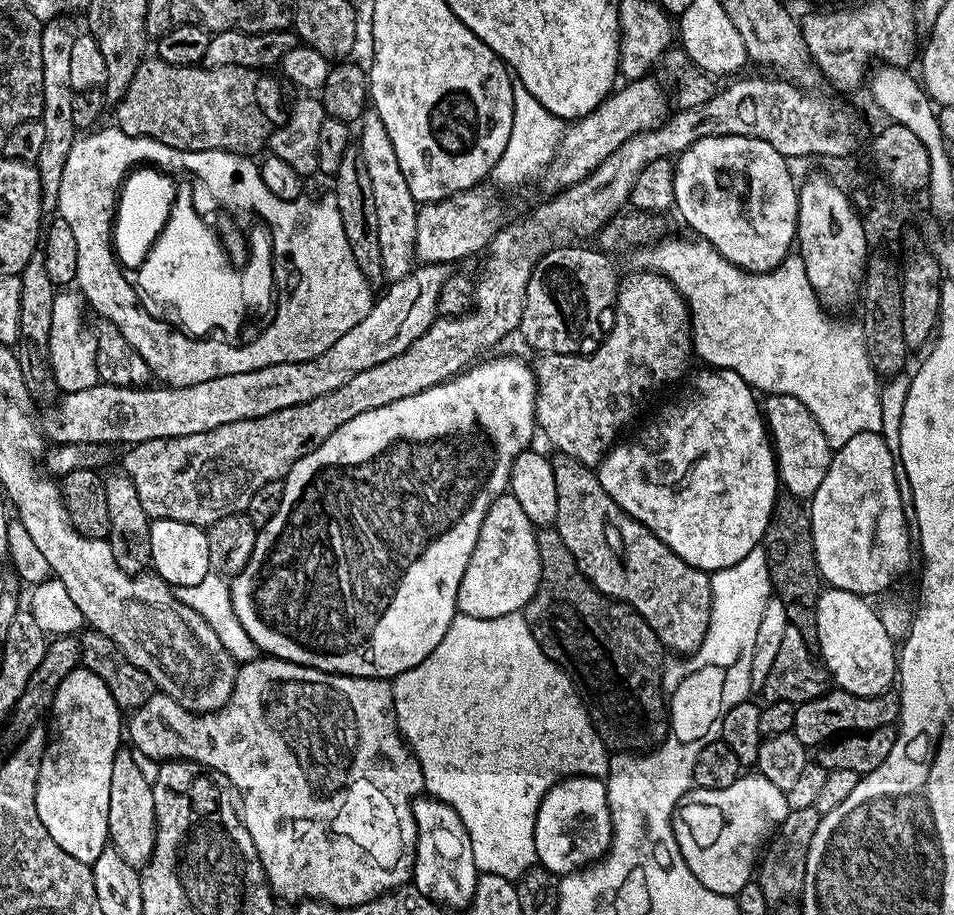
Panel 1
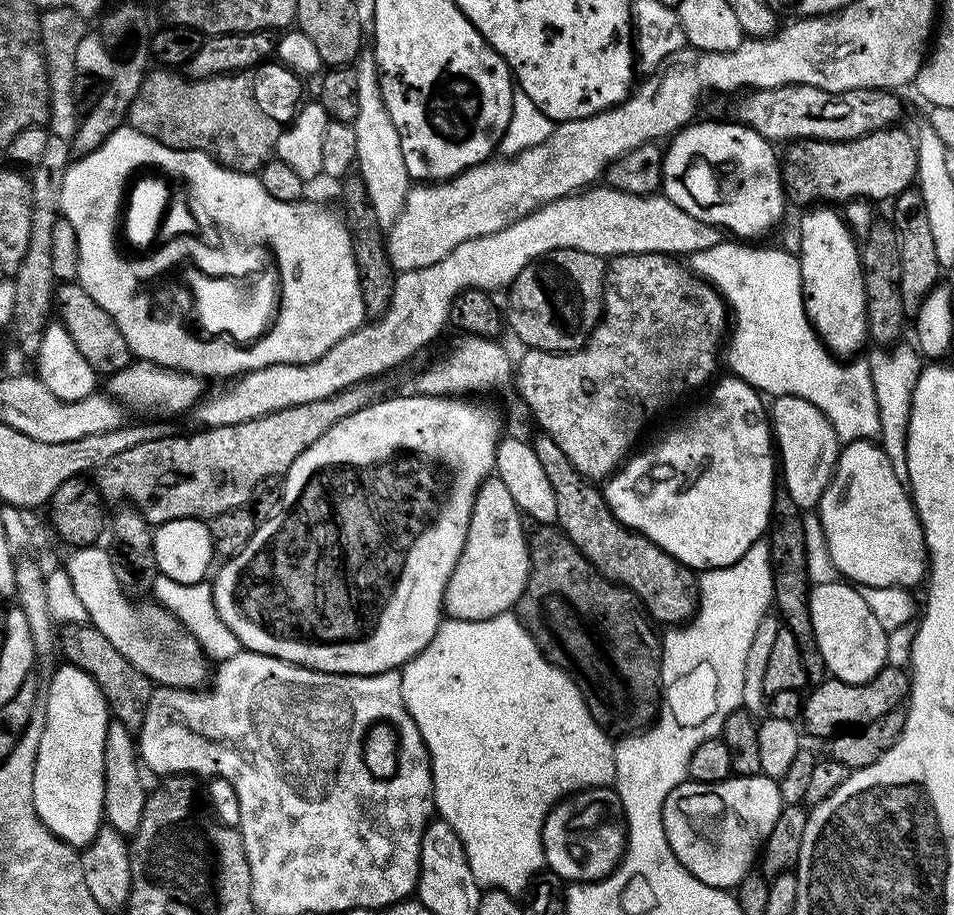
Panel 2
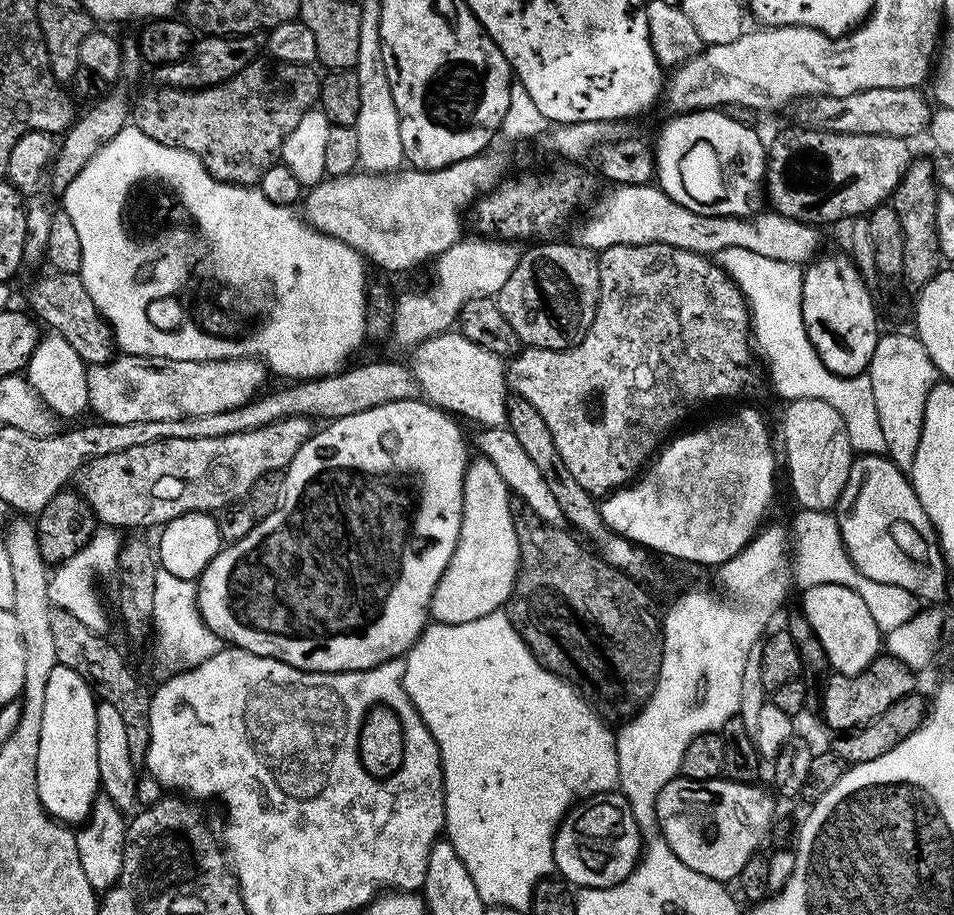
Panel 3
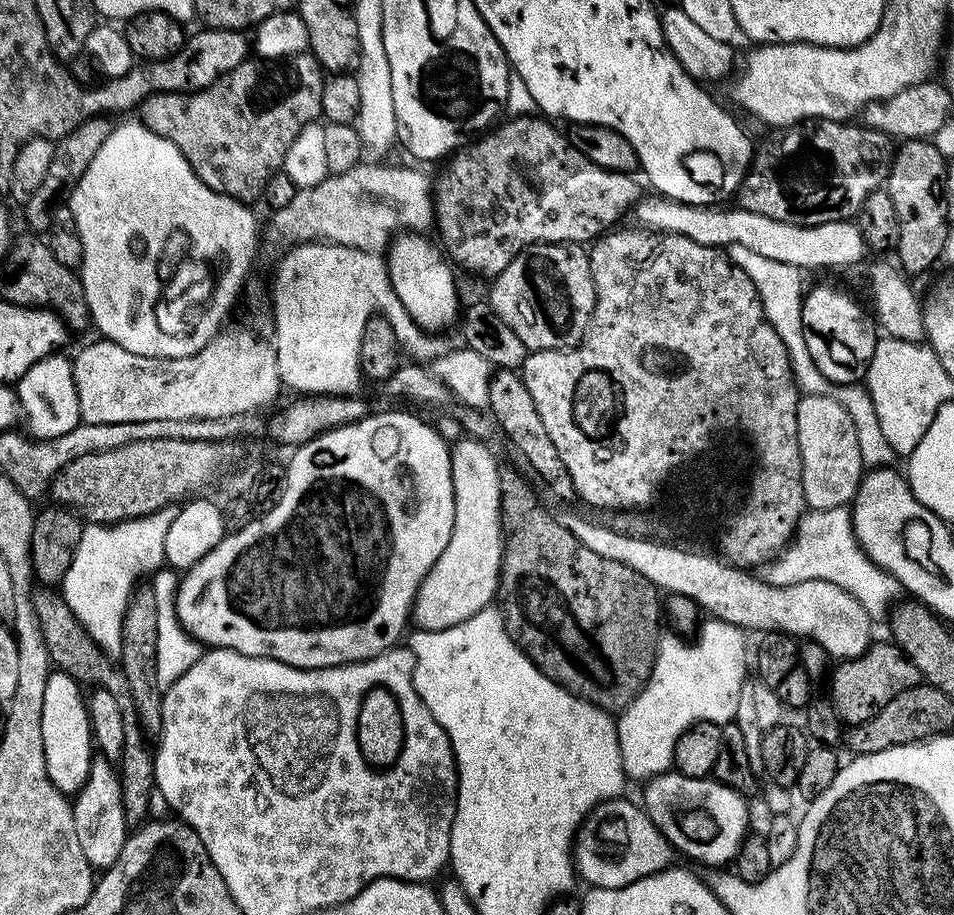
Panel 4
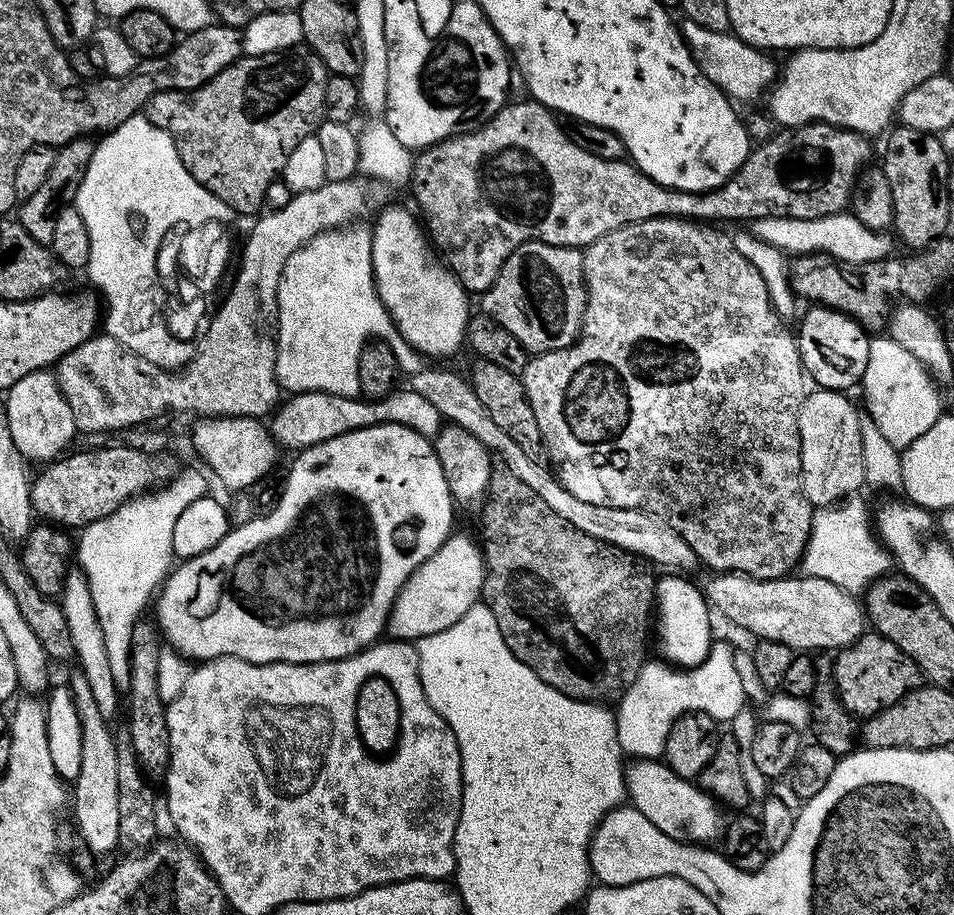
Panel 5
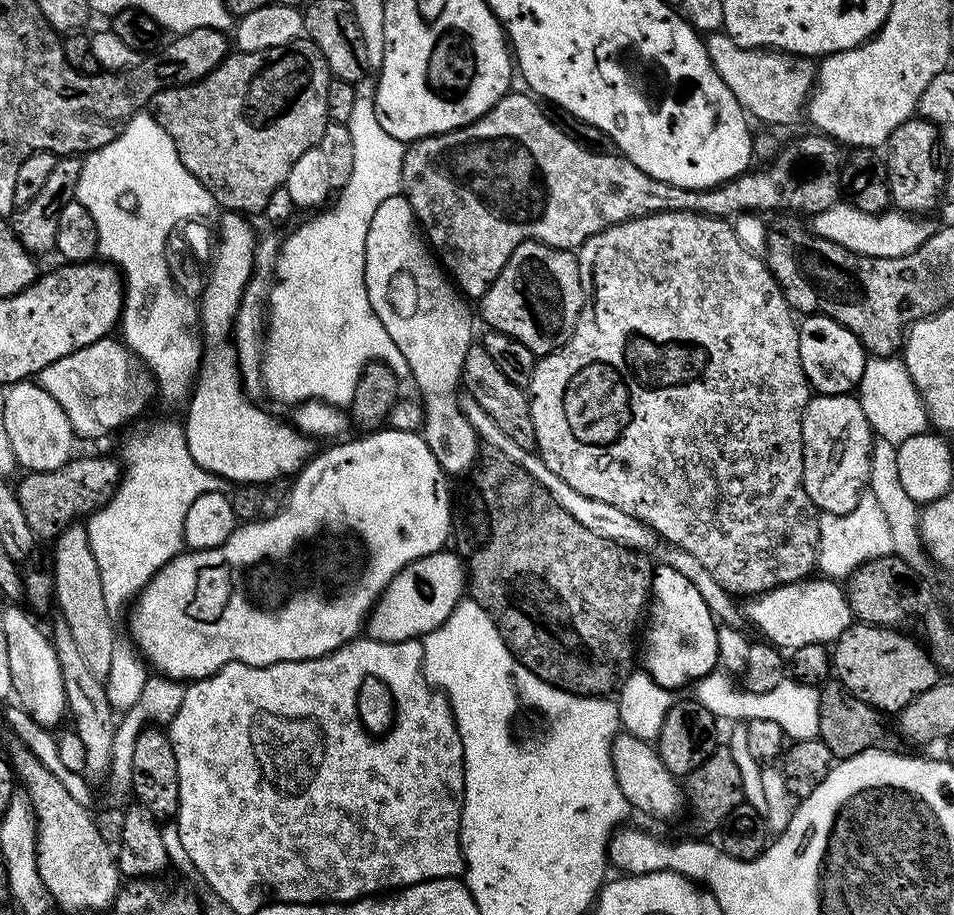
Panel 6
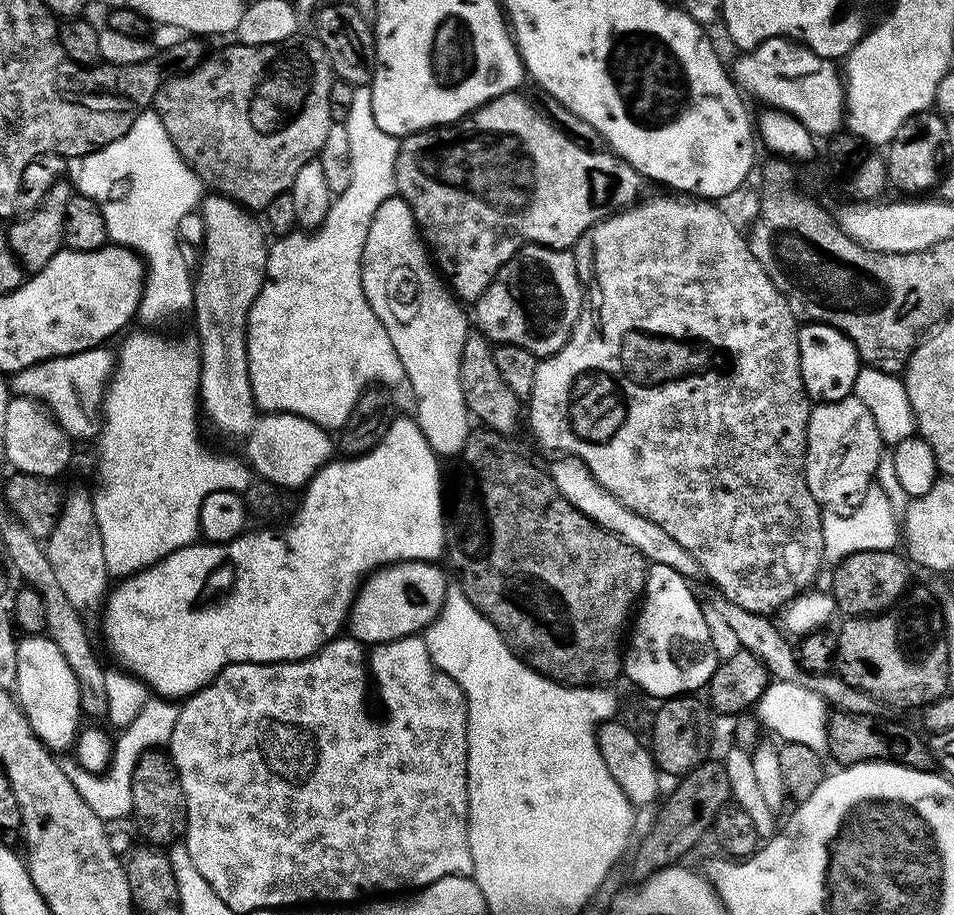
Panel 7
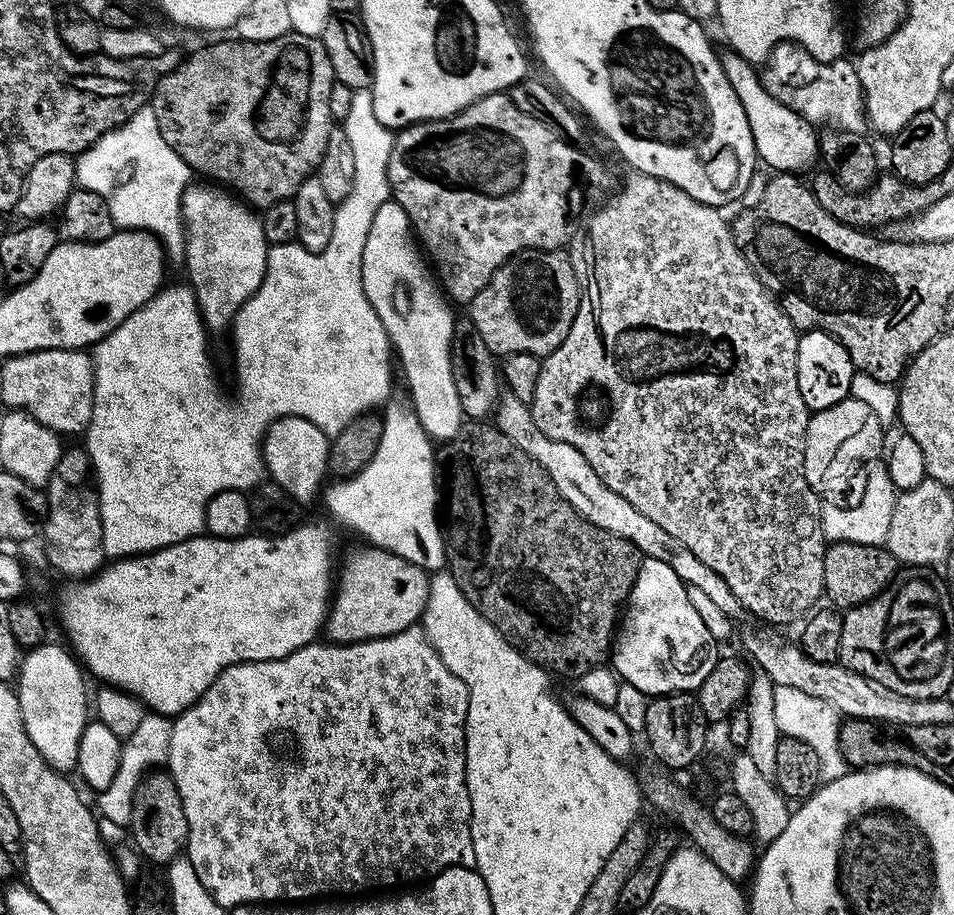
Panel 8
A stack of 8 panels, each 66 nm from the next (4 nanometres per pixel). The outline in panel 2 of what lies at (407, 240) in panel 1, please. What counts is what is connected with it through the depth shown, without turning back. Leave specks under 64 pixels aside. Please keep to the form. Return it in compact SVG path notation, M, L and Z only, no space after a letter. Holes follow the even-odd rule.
M361 51L355 61L358 82L358 114L351 126L358 138L358 154L355 167L364 181L369 201L377 215L381 228L387 230L400 216L408 197L410 177L406 170L406 162L402 158L402 142L390 114L386 110L386 102L382 100L380 89L380 72L376 68L376 58L371 51Z

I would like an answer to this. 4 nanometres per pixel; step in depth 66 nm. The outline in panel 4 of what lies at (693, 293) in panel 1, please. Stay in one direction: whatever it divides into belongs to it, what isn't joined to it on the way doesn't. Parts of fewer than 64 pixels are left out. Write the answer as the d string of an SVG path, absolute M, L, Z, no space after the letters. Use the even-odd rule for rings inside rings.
M731 244L726 251L728 257L747 274L750 282L754 282L766 318L772 324L778 338L782 338L782 342L786 346L792 367L792 377L796 380L797 389L809 396L832 396L839 404L846 406L846 414L850 414L850 418L854 422L854 430L858 434L860 457L869 469L887 468L895 465L898 455L891 448L889 441L885 439L885 435L882 434L877 411L874 410L874 403L871 402L868 389L859 383L830 383L820 373L818 366L814 366L814 358L810 358L810 350L806 350L806 338L802 338L802 322L800 321L800 305L802 303L802 288L800 292L801 269L790 266L786 262L774 262L774 258L762 258L762 254L754 254L754 250L750 250L747 246Z

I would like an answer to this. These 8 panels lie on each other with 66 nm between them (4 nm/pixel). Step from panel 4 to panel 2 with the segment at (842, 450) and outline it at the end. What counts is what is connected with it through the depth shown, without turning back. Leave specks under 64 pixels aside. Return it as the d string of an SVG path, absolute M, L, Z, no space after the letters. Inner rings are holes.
M778 396L770 404L770 427L778 449L778 464L784 467L783 491L794 498L794 502L802 510L817 507L836 473L836 463L840 457L842 441L836 436L832 423L806 398L797 396Z

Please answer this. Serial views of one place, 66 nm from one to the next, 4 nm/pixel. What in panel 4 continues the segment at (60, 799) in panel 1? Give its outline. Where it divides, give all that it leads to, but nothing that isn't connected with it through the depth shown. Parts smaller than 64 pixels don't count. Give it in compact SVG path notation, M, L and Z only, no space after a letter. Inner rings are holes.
M59 670L48 673L46 695L42 701L42 747L46 749L46 774L60 792L75 794L86 782L94 759L92 727L88 702L80 681Z

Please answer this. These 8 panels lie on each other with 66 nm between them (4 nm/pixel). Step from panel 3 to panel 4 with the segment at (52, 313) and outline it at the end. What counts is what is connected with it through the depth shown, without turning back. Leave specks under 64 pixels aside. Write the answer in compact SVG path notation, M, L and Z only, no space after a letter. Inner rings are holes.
M29 235L29 240L17 239L13 243L4 264L4 292L3 299L9 300L11 304L21 304L23 308L51 308L73 333L80 332L84 327L89 327L90 317L88 314L88 303L84 293L84 284L79 275L73 269L62 266L54 254L50 254L50 246L39 235Z

